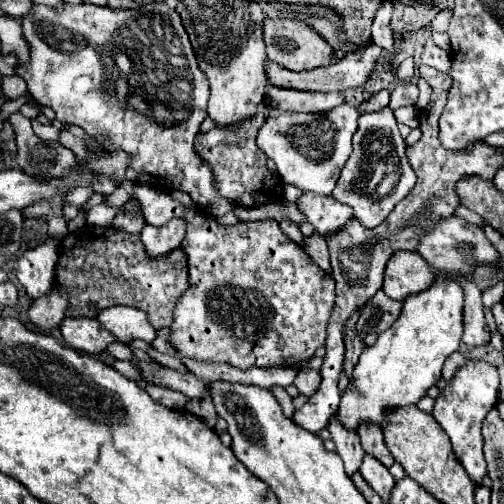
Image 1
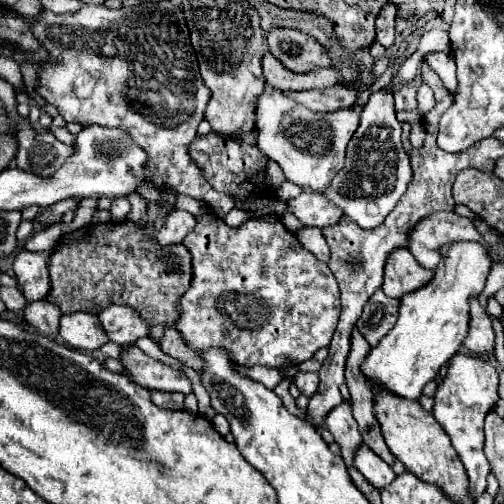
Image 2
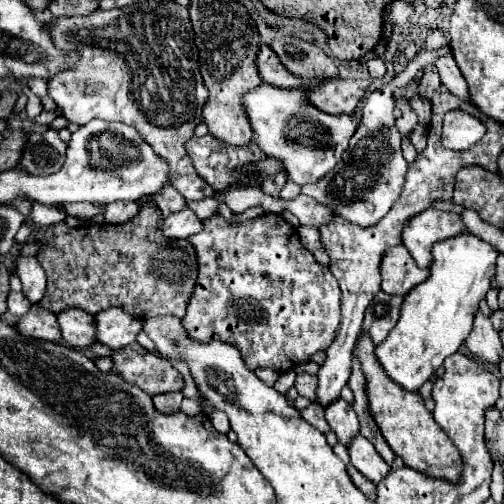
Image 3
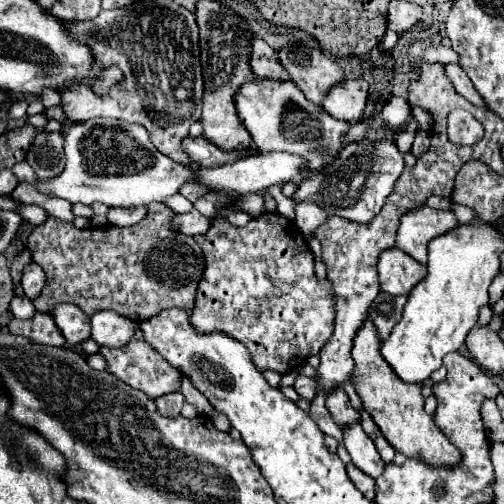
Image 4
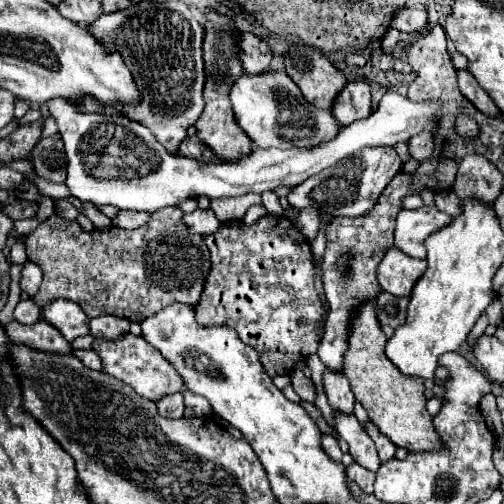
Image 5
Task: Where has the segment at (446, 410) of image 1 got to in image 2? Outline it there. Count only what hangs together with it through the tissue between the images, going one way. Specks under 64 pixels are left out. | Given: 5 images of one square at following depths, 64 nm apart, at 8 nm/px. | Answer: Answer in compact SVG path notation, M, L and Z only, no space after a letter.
M456 354L448 360L448 372L444 380L438 384L434 394L432 414L436 422L446 430L452 440L452 446L458 450L468 480L470 480L470 496L476 500L486 492L486 478L490 474L488 458L484 456L484 416L498 402L498 374L496 368L480 358Z

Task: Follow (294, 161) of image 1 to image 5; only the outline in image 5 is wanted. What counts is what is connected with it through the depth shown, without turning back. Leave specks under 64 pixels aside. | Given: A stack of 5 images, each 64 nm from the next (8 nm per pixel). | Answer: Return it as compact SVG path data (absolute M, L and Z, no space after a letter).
M262 72L260 76L240 76L230 90L230 102L238 126L252 138L258 148L292 148L316 146L328 142L338 132L338 120L324 110L314 108L304 100L300 88L286 72Z

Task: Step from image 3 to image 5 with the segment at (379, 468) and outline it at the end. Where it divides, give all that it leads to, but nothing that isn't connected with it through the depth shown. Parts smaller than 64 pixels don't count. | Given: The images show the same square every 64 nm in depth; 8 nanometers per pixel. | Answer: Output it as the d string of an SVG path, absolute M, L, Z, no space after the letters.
M332 412L334 416L334 430L340 434L340 438L344 438L350 446L350 454L352 458L362 464L364 468L376 472L380 466L376 448L370 440L370 436L366 434L366 430L362 428L362 424L356 420L356 416L348 416L346 412Z

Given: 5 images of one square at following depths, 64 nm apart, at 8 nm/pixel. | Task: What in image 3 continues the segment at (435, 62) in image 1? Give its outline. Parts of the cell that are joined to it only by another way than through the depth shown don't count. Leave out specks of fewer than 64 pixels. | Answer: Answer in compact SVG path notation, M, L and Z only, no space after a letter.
M452 56L440 58L440 60L436 62L436 68L438 68L438 72L440 72L442 84L446 84L446 88L448 88L454 96L458 96L458 98L462 98L462 100L468 100L468 82L464 80L464 76L462 76L458 64L454 62L454 58L452 58Z

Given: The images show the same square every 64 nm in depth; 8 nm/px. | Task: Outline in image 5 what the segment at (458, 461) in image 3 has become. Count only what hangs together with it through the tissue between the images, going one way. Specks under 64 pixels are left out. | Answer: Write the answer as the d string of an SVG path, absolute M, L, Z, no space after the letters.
M376 298L366 300L356 314L350 320L350 330L348 330L348 350L344 352L344 374L350 380L352 392L356 400L366 408L370 420L378 426L380 432L384 432L396 446L404 446L410 452L422 452L422 450L432 450L440 444L436 438L434 426L432 426L432 416L426 410L426 396L424 396L424 380L416 380L416 376L404 376L398 372L396 364L384 356L384 344L386 336L380 328L380 322L376 320Z

